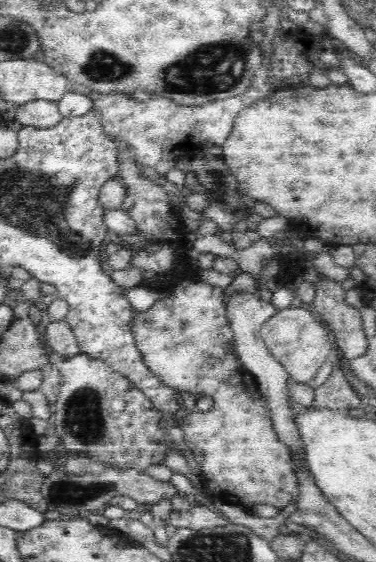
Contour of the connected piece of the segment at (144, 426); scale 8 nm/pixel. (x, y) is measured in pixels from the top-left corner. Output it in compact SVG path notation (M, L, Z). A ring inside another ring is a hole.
M89 355L69 357L65 364L59 365L61 374L60 396L52 407L55 415L55 430L64 450L86 454L113 468L136 468L145 472L149 466L163 464L169 446L165 444L166 433L159 422L164 414L125 376L119 375L106 362L91 358Z

